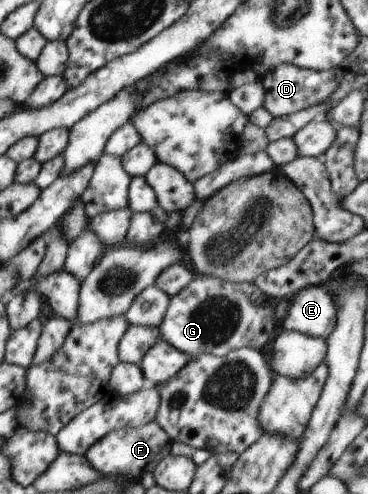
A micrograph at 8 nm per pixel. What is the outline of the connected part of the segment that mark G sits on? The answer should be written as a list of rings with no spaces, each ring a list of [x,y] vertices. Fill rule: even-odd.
[[[210,275],[198,276],[185,286],[177,295],[170,297],[166,314],[159,326],[161,338],[175,346],[189,359],[195,359],[203,354],[213,354],[217,357],[226,356],[230,351],[244,347],[263,350],[264,346],[274,338],[274,301],[269,299],[253,282],[249,284],[231,283]]]

